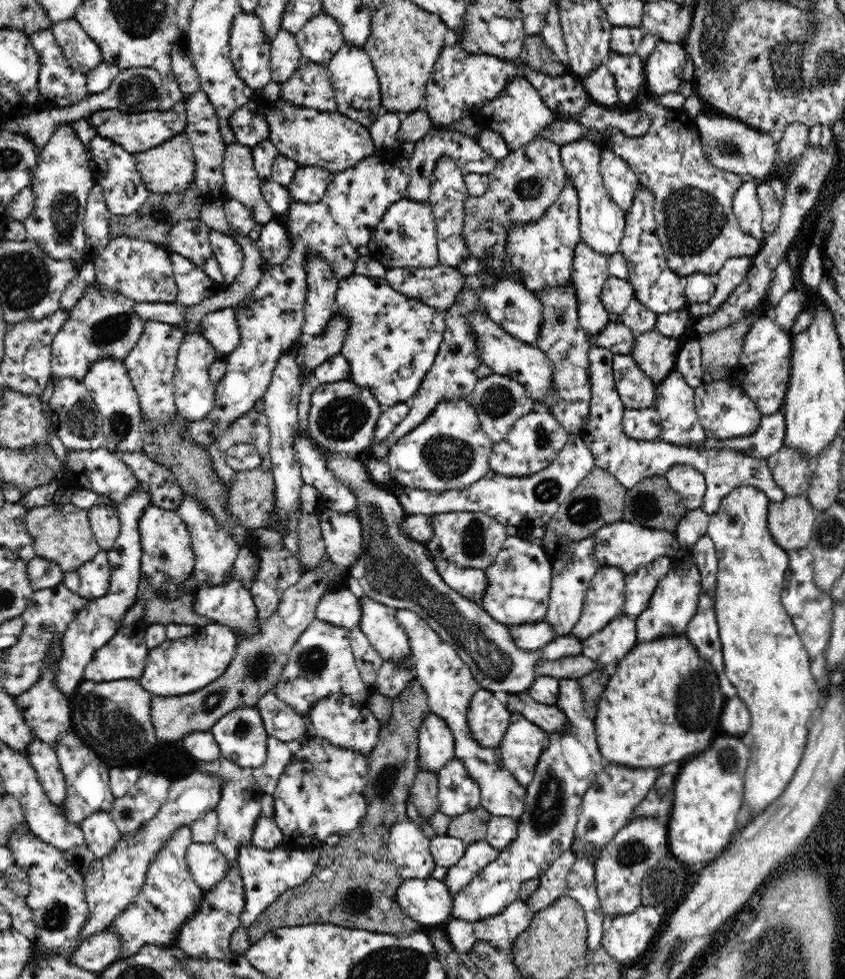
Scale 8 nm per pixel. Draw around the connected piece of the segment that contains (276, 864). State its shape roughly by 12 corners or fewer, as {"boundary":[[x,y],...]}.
{"boundary":[[320,849],[239,851],[244,881],[240,926],[304,884]]}

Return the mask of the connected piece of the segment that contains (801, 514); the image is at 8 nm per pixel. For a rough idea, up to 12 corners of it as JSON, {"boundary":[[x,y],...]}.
{"boundary":[[808,497],[768,504],[772,539],[786,551],[807,548],[819,524]]}

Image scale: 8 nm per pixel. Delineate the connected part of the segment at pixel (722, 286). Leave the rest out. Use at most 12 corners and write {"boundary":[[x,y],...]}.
{"boundary":[[752,258],[728,259],[715,275],[713,310],[746,280]]}

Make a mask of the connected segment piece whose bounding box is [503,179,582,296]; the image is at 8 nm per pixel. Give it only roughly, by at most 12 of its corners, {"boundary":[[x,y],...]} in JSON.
{"boundary":[[572,179],[540,220],[514,224],[503,262],[537,296],[568,286],[582,241]]}

